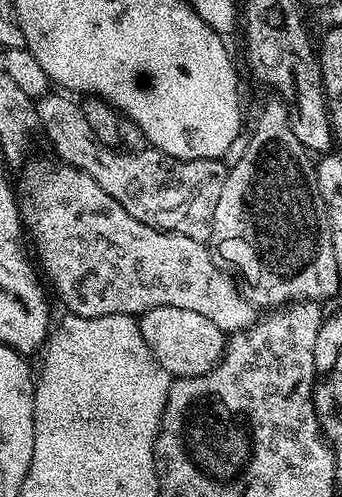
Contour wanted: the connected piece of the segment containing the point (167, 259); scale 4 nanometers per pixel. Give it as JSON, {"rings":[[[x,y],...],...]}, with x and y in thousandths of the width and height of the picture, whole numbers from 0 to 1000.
{"rings":[[[155,320],[155,324],[135,324],[135,326],[129,326],[129,324],[117,324],[117,326],[111,326],[111,324],[94,324],[94,326],[88,326],[88,328],[85,328],[85,332],[82,332],[82,336],[79,336],[79,338],[76,338],[76,340],[73,340],[73,344],[70,344],[70,348],[73,348],[73,352],[70,352],[70,358],[64,358],[64,360],[61,360],[61,364],[58,364],[58,368],[61,368],[61,372],[64,372],[64,374],[70,374],[70,384],[73,384],[73,388],[76,388],[76,390],[79,390],[79,392],[82,392],[82,396],[85,396],[85,400],[88,400],[88,402],[94,402],[94,412],[70,412],[70,410],[61,410],[61,412],[58,412],[58,414],[56,414],[56,421],[53,421],[53,423],[56,423],[56,433],[58,433],[58,437],[61,437],[61,439],[64,439],[64,453],[67,453],[67,459],[70,459],[70,461],[73,461],[73,463],[76,463],[76,469],[79,469],[79,475],[82,475],[82,469],[85,469],[85,473],[88,473],[88,475],[94,475],[94,493],[96,493],[96,497],[99,497],[99,499],[105,499],[105,517],[108,517],[108,519],[105,519],[105,517],[102,517],[102,523],[105,523],[105,525],[108,525],[108,527],[111,527],[111,533],[114,533],[114,525],[111,525],[111,523],[117,523],[117,533],[120,533],[120,535],[117,535],[117,533],[114,533],[114,539],[117,539],[117,541],[120,541],[120,543],[123,543],[123,549],[126,549],[126,541],[123,541],[123,539],[129,539],[129,549],[132,549],[132,551],[129,551],[129,549],[126,549],[126,555],[129,555],[129,557],[132,557],[132,559],[135,559],[135,565],[137,565],[137,557],[135,557],[135,555],[140,555],[140,565],[143,565],[143,567],[140,567],[140,565],[137,565],[137,571],[140,571],[140,573],[143,573],[143,575],[146,575],[146,581],[149,581],[149,573],[146,573],[146,571],[152,571],[152,581],[155,581],[155,586],[158,586],[158,588],[164,588],[164,598],[167,598],[167,602],[170,602],[170,604],[175,604],[175,606],[178,606],[178,610],[181,610],[181,612],[187,612],[187,614],[190,614],[190,618],[193,618],[193,620],[199,620],[199,622],[190,622],[190,624],[196,624],[196,628],[199,628],[199,630],[202,630],[202,632],[208,632],[208,636],[216,636],[216,638],[319,638],[319,636],[322,636],[322,634],[345,634],[345,632],[348,632],[348,630],[360,630],[360,632],[365,632],[365,634],[406,634],[406,632],[412,632],[412,630],[424,630],[424,628],[427,628],[427,626],[439,626],[439,624],[442,624],[442,622],[447,622],[447,620],[450,620],[450,618],[544,618],[544,626],[579,626],[579,634],[602,634],[602,642],[614,642],[614,650],[637,650],[637,658],[640,658],[640,660],[643,660],[643,664],[649,664],[649,668],[655,668],[655,672],[658,672],[658,674],[675,674],[675,672],[684,672],[684,670],[696,670],[696,668],[702,668],[702,664],[705,664],[705,662],[728,662],[728,660],[731,660],[731,656],[737,656],[737,654],[746,654],[746,652],[749,652],[749,648],[751,648],[751,644],[754,644],[754,628],[751,628],[751,630],[749,630],[749,614],[746,614],[746,610],[743,610],[743,608],[737,608],[737,606],[722,606],[722,602],[719,602],[719,600],[713,600],[713,598],[711,598],[711,594],[708,594],[708,592],[702,592],[702,581],[705,581],[705,575],[702,575],[702,573],[699,573],[699,571],[693,571],[693,573],[696,573],[696,575],[690,575],[690,573],[687,573],[687,569],[684,569],[684,567],[678,567],[678,565],[675,565],[675,561],[673,561],[673,559],[667,559],[667,557],[664,557],[664,553],[661,553],[661,551],[655,551],[655,549],[652,549],[652,545],[655,545],[655,547],[658,547],[658,543],[655,543],[655,541],[652,541],[652,539],[646,539],[646,535],[643,535],[643,533],[640,533],[640,531],[637,531],[637,525],[635,525],[635,519],[632,519],[632,517],[629,517],[629,515],[623,515],[623,511],[620,511],[620,509],[617,509],[617,507],[614,507],[614,501],[611,501],[611,495],[608,495],[608,493],[605,493],[605,491],[599,491],[599,487],[596,487],[596,493],[599,493],[599,495],[596,495],[596,493],[594,493],[594,489],[591,489],[591,487],[585,487],[585,485],[570,485],[570,481],[567,481],[567,479],[570,479],[570,475],[561,475],[561,473],[553,473],[553,471],[544,471],[544,469],[518,469],[518,467],[512,467],[512,465],[482,465],[482,463],[474,463],[474,461],[453,461],[453,459],[450,459],[450,457],[439,457],[439,455],[436,455],[436,453],[418,453],[418,451],[415,451],[415,447],[412,447],[412,445],[406,445],[406,443],[404,443],[404,441],[392,441],[392,433],[380,433],[380,425],[368,425],[368,416],[357,416],[357,408],[345,408],[345,400],[333,400],[333,398],[330,398],[330,396],[325,396],[325,394],[322,394],[322,392],[316,392],[316,390],[313,390],[313,388],[310,388],[310,384],[304,384],[304,382],[301,382],[301,380],[298,380],[298,376],[287,376],[287,368],[275,368],[275,360],[263,360],[263,352],[251,352],[251,350],[249,350],[249,348],[246,348],[246,346],[240,346],[240,342],[237,342],[237,340],[219,340],[219,338],[216,338],[216,336],[213,336],[213,334],[211,334],[211,332],[190,332],[190,330],[184,330],[184,328],[178,328],[178,326],[175,326],[175,324],[173,324],[173,322],[164,322],[164,320]]]}

